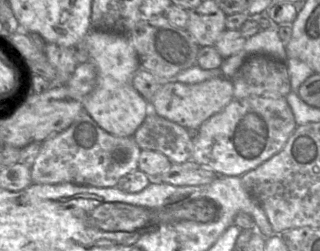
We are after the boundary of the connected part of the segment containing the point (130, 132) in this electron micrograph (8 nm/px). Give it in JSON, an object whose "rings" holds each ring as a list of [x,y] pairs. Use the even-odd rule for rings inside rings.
{"rings":[[[91,29],[86,36],[90,61],[97,70],[97,81],[93,91],[84,97],[84,111],[108,133],[117,137],[133,137],[151,111],[150,103],[135,89],[133,77],[141,68],[138,54],[128,35]]]}

